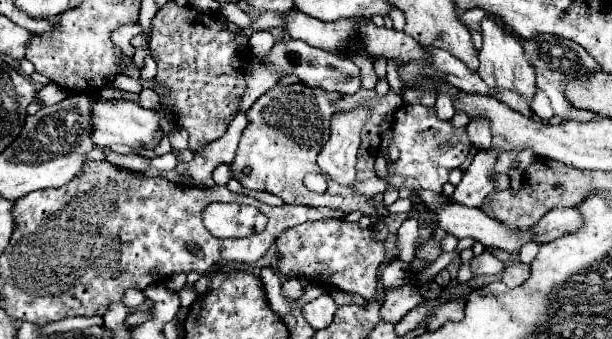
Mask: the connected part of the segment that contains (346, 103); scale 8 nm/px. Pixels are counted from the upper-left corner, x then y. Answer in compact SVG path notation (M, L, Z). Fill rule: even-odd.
M300 84L274 86L268 92L264 92L264 96L260 96L256 100L256 104L252 104L252 108L248 110L250 122L242 132L242 138L240 138L240 144L236 150L236 158L230 164L232 172L248 190L272 192L272 194L280 196L286 204L304 204L304 206L314 206L314 208L328 206L328 208L338 208L342 212L358 210L364 216L368 216L372 220L372 224L378 224L382 216L372 202L374 196L364 196L352 188L336 184L316 164L316 154L324 146L324 142L328 140L330 116L336 110L348 110L348 108L356 108L362 104L372 108L372 116L366 122L368 126L364 126L364 130L362 130L362 146L358 152L358 176L356 176L356 180L364 182L364 180L376 178L374 160L376 160L376 156L380 152L380 144L382 144L380 124L386 118L386 114L394 112L400 106L400 94L394 90L388 90L386 96L378 96L376 90L358 90L356 94L344 96L338 92L324 92L322 88L308 88L308 86L300 86ZM244 166L252 168L250 176L242 174ZM308 172L316 172L316 174L322 174L326 178L328 190L324 194L310 192L304 186L304 176Z

